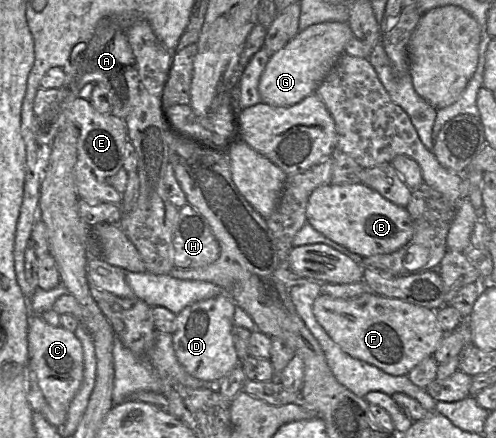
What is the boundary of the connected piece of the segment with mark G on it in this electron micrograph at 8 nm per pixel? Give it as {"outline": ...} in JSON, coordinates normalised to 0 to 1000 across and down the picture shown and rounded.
{"outline":[[[698,50],[639,53],[603,71],[569,112],[546,126],[520,194],[528,233],[581,244],[637,212],[641,196],[696,121],[696,105],[710,82],[712,73]]]}

